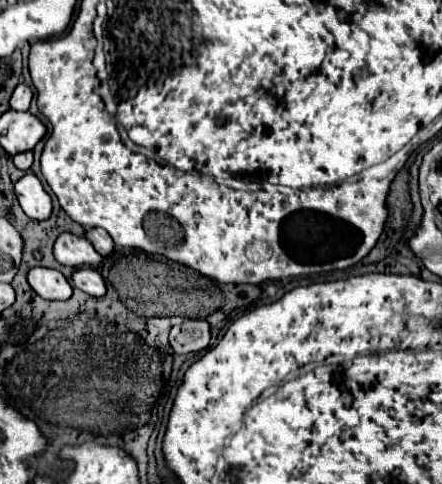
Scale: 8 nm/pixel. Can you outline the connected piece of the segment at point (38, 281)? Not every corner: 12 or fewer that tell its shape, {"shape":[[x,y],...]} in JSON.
{"shape":[[35,267],[27,281],[37,295],[65,301],[73,293],[61,271]]}

